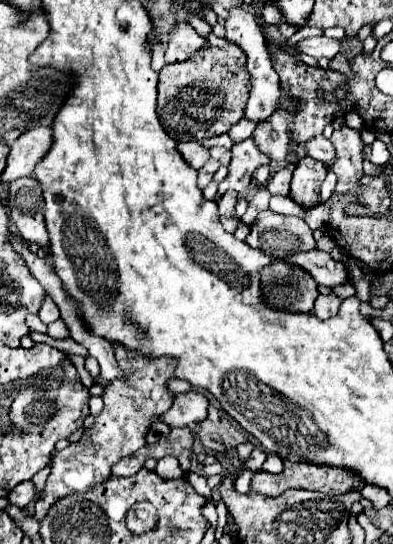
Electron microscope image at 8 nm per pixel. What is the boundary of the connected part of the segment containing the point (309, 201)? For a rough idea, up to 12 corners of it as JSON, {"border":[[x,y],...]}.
{"border":[[298,161],[290,197],[304,209],[320,205],[320,183],[328,167]]}

